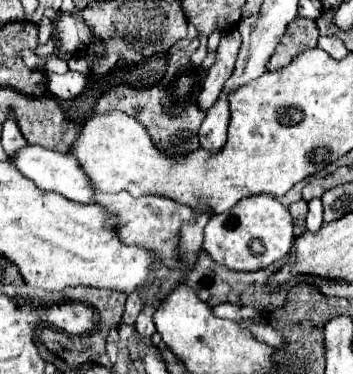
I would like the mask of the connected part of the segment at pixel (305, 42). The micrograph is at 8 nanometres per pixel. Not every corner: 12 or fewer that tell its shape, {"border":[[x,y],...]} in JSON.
{"border":[[294,18],[268,70],[284,68],[300,52],[316,48],[316,22]]}

